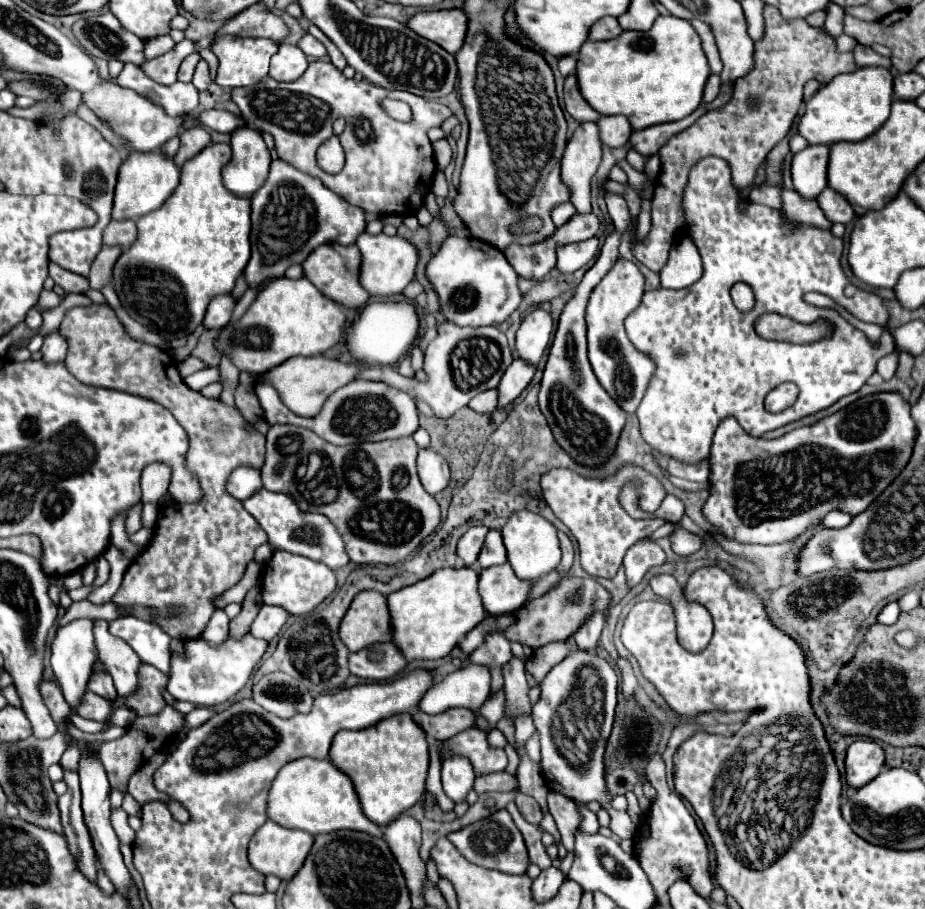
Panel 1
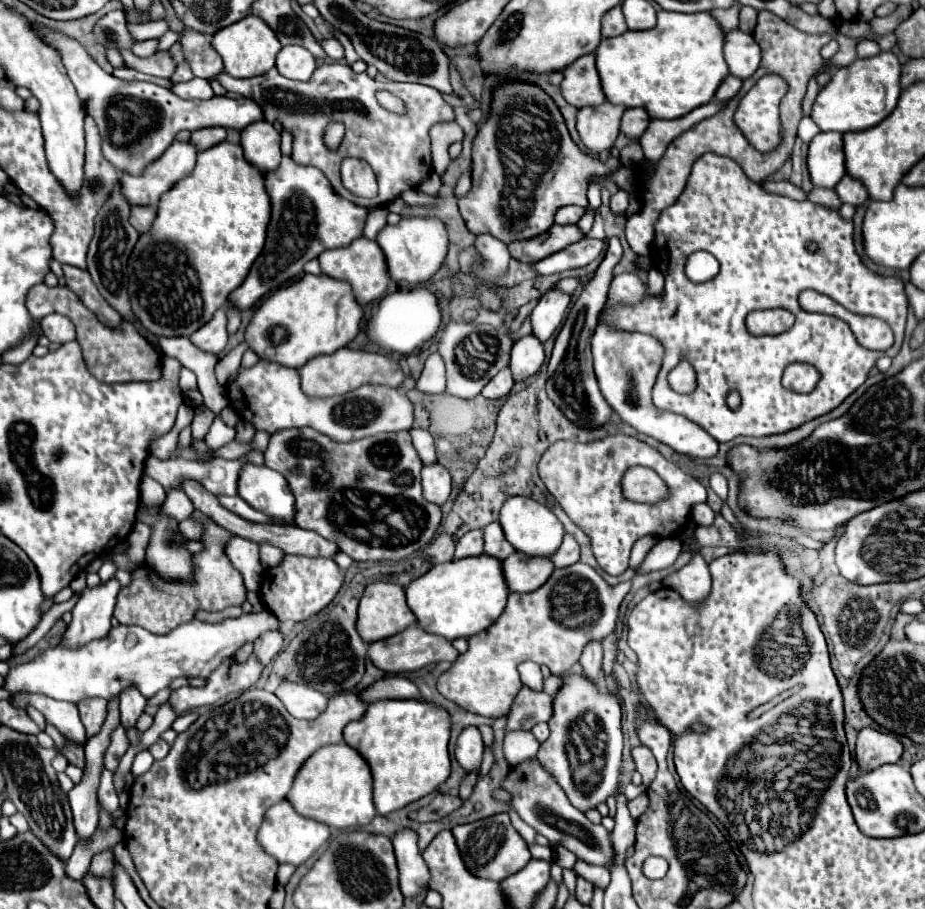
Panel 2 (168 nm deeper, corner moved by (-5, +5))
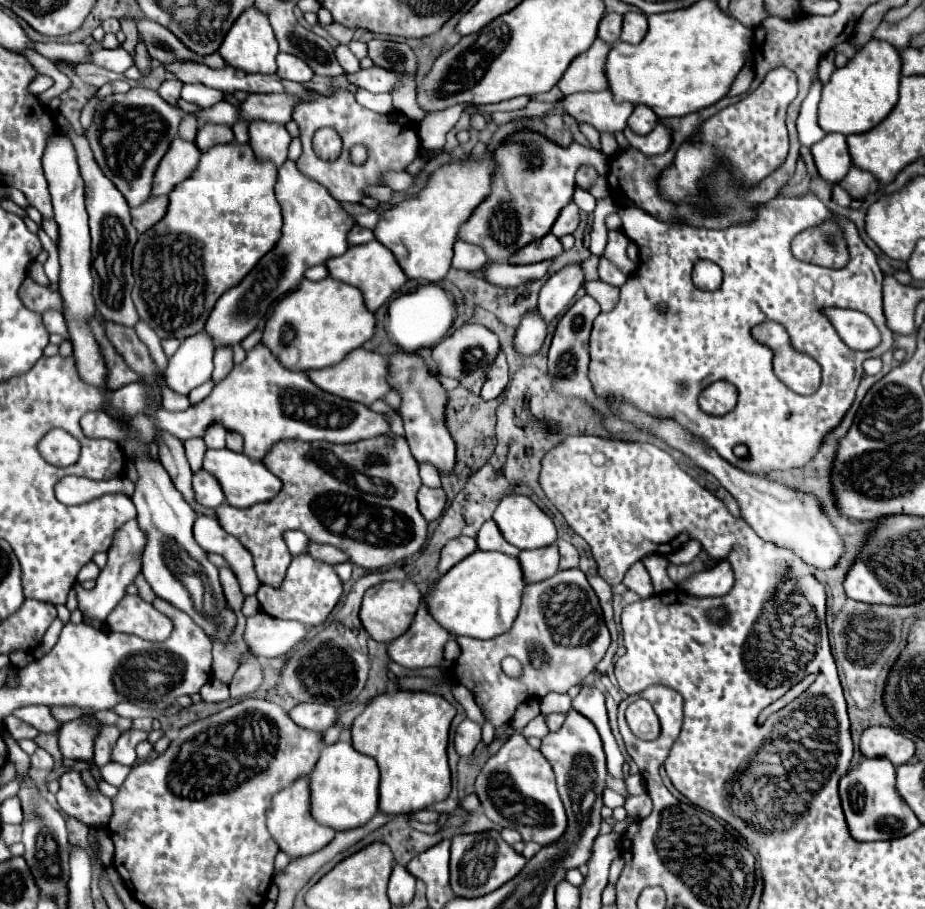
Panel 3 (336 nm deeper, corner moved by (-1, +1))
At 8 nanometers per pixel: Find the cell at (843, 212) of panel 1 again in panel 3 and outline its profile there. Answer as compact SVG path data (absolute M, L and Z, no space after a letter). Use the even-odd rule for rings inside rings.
M851 167L849 173L845 175L845 179L841 179L839 185L845 187L845 191L851 195L851 199L865 199L869 193L879 191L877 179L871 173L861 171L857 167Z

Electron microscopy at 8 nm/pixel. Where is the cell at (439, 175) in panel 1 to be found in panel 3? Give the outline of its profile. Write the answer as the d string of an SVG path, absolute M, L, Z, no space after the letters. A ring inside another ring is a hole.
M521 129L505 137L497 145L493 155L495 173L491 193L461 225L459 239L483 247L489 259L497 263L507 261L509 255L513 255L517 249L541 239L551 231L551 225L555 223L559 211L573 201L575 173L581 165L595 167L601 177L607 177L609 167L609 159L593 147L583 147L577 143L561 147L549 137L531 129ZM531 165L535 167L533 171Z

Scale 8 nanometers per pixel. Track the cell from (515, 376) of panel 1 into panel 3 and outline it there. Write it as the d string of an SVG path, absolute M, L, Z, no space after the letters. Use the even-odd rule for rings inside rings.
M537 309L529 311L529 315L525 315L515 331L515 339L513 339L513 347L519 355L523 357L533 357L535 353L539 353L543 341L545 341L545 323L541 323L541 317L537 315Z

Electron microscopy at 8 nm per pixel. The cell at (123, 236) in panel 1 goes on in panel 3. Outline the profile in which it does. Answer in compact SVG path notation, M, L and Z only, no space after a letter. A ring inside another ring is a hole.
M167 195L163 197L149 197L147 203L141 203L139 207L131 209L131 217L133 217L133 227L139 233L145 233L147 229L151 229L155 223L159 223L167 211Z

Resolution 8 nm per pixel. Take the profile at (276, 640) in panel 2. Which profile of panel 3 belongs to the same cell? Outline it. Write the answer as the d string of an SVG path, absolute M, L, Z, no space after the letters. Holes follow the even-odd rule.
M247 655L245 663L241 663L233 681L229 683L231 697L241 699L245 695L251 695L253 691L257 691L261 681L263 681L263 663L261 663L261 659L257 655Z

